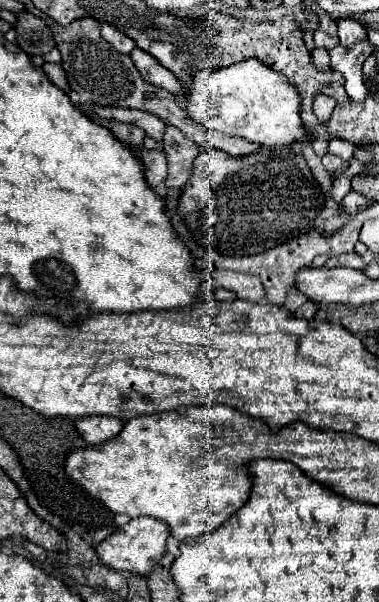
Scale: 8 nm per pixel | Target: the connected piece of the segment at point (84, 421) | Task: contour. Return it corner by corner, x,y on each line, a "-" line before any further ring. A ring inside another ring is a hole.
81,417
75,421
75,427
79,429
79,435
89,443
89,445
97,445
101,441
113,439
121,427
123,421
119,421
117,417

